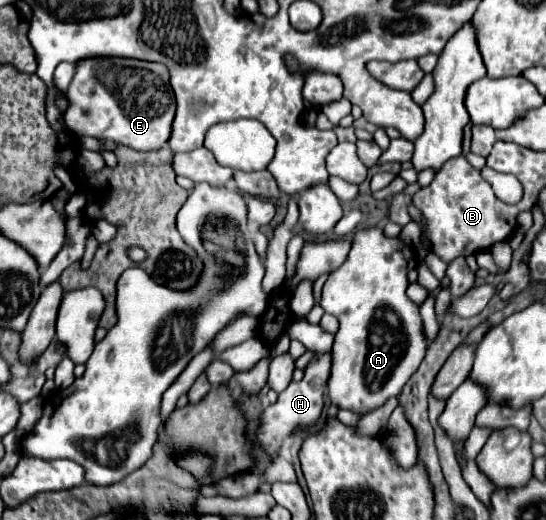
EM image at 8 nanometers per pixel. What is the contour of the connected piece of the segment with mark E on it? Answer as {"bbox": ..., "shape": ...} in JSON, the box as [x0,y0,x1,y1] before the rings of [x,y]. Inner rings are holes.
{"bbox":[63,56,175,152],"shape":[[[93,56],[75,62],[75,76],[65,92],[67,110],[63,114],[65,124],[71,132],[79,136],[95,136],[105,140],[115,140],[119,144],[131,146],[135,150],[147,152],[157,150],[167,144],[171,136],[171,124],[175,118],[175,98],[169,86],[169,70],[157,62],[145,62],[135,58],[117,58],[117,56]]]}

